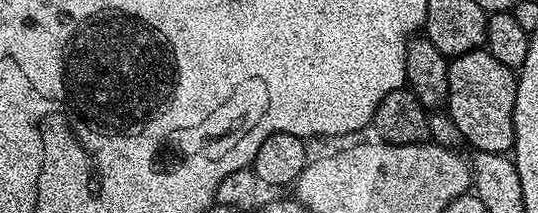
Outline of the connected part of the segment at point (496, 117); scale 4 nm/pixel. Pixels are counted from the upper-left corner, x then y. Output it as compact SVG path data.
M486 48L470 50L464 54L454 55L447 63L449 72L449 96L445 110L450 114L454 124L461 130L463 142L471 145L472 151L481 153L499 153L506 155L515 144L515 101L517 100L517 74L510 70L501 60L493 60Z

